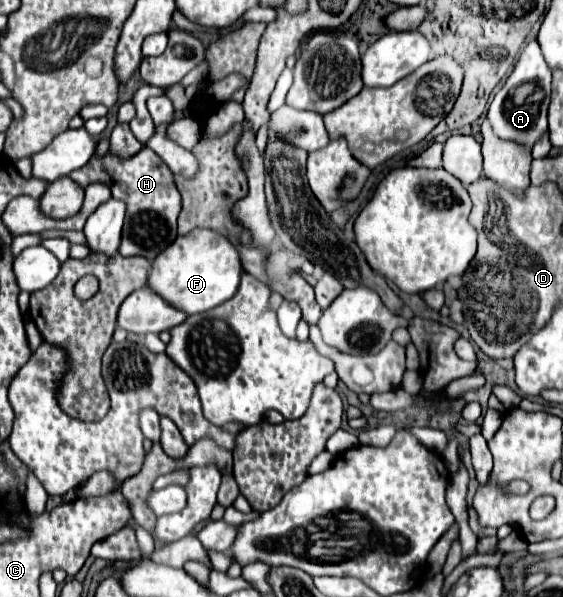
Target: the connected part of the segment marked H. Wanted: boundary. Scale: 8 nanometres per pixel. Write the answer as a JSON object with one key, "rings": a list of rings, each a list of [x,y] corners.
{"rings":[[[144,146],[138,154],[130,158],[120,158],[110,152],[104,156],[92,156],[82,170],[74,170],[70,178],[86,188],[92,182],[104,182],[110,186],[112,196],[126,204],[126,220],[122,230],[122,256],[144,256],[154,260],[164,248],[168,248],[176,240],[176,218],[180,214],[180,192],[174,184],[174,174],[170,168],[154,154],[148,146]]]}

